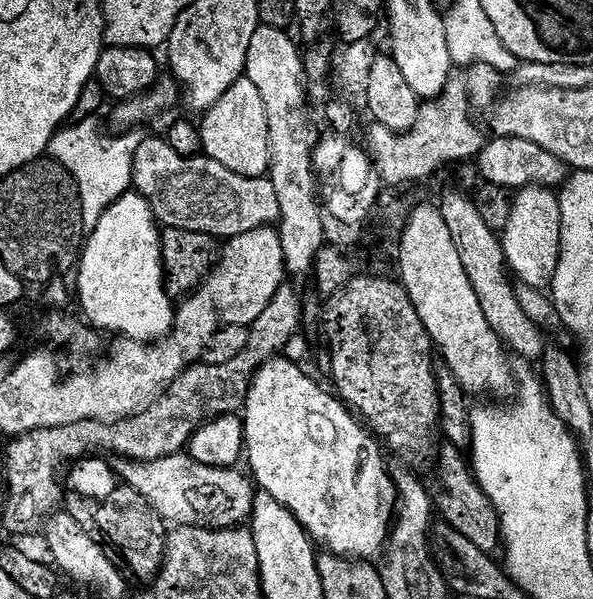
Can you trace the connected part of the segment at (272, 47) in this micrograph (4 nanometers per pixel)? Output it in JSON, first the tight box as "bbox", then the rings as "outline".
{"bbox":[244,27,326,277],"outline":[[[260,27],[250,38],[250,50],[246,58],[244,71],[246,79],[258,86],[258,94],[262,94],[262,102],[266,102],[266,118],[270,134],[270,150],[272,162],[270,179],[274,186],[274,194],[278,194],[278,210],[280,219],[278,231],[282,242],[284,266],[289,277],[304,276],[313,271],[318,254],[326,246],[324,240],[324,216],[320,213],[320,200],[316,197],[318,181],[312,164],[314,138],[312,140],[312,124],[308,121],[308,108],[304,105],[304,84],[306,85],[306,65],[302,59],[301,49],[296,49],[294,41],[283,28]]]}

